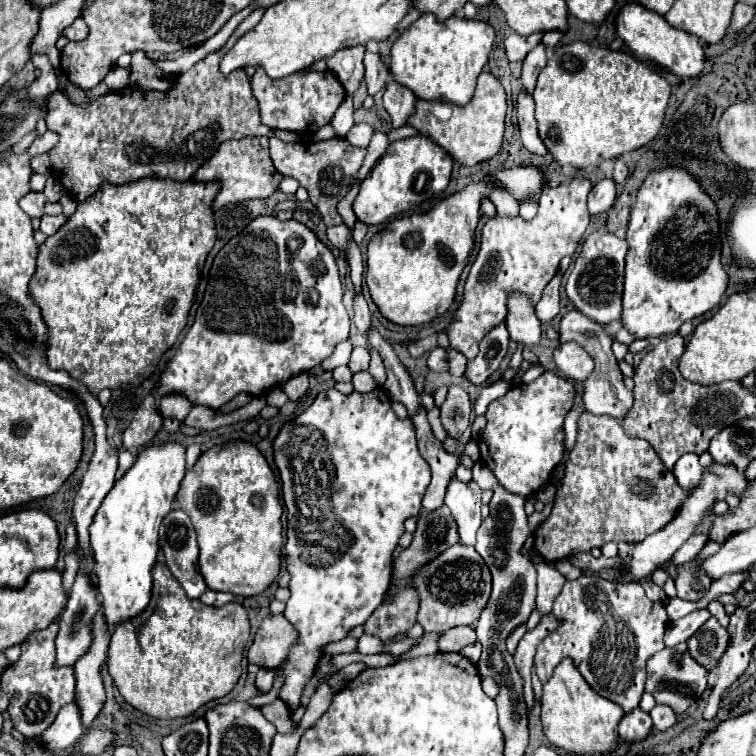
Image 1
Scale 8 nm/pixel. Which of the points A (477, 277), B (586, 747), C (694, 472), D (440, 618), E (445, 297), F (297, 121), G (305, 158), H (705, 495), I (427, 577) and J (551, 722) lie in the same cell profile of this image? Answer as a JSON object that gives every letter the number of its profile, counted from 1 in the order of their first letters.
{"A":1,"B":2,"C":3,"D":4,"E":5,"F":6,"G":7,"H":8,"I":4,"J":2}

